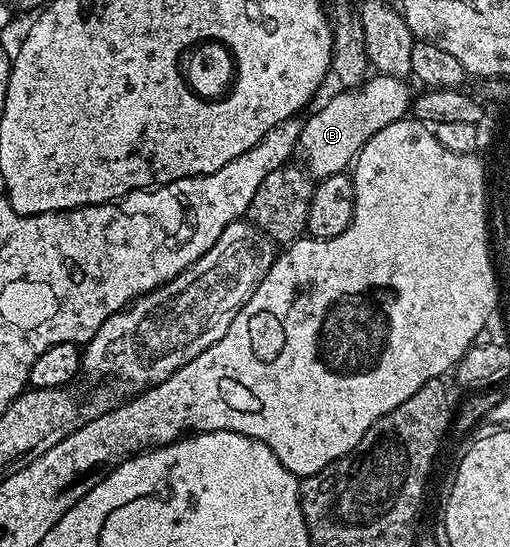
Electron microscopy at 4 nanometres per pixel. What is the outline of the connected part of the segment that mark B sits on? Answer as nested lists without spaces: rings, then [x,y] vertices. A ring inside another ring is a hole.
[[[373,74],[364,80],[359,89],[338,93],[324,108],[311,112],[309,119],[303,120],[302,133],[298,144],[298,159],[303,164],[309,175],[317,180],[325,179],[331,175],[347,172],[353,166],[354,160],[360,150],[374,137],[374,133],[382,133],[386,125],[394,125],[394,121],[405,118],[409,114],[414,91],[408,88],[409,80],[399,75]]]

